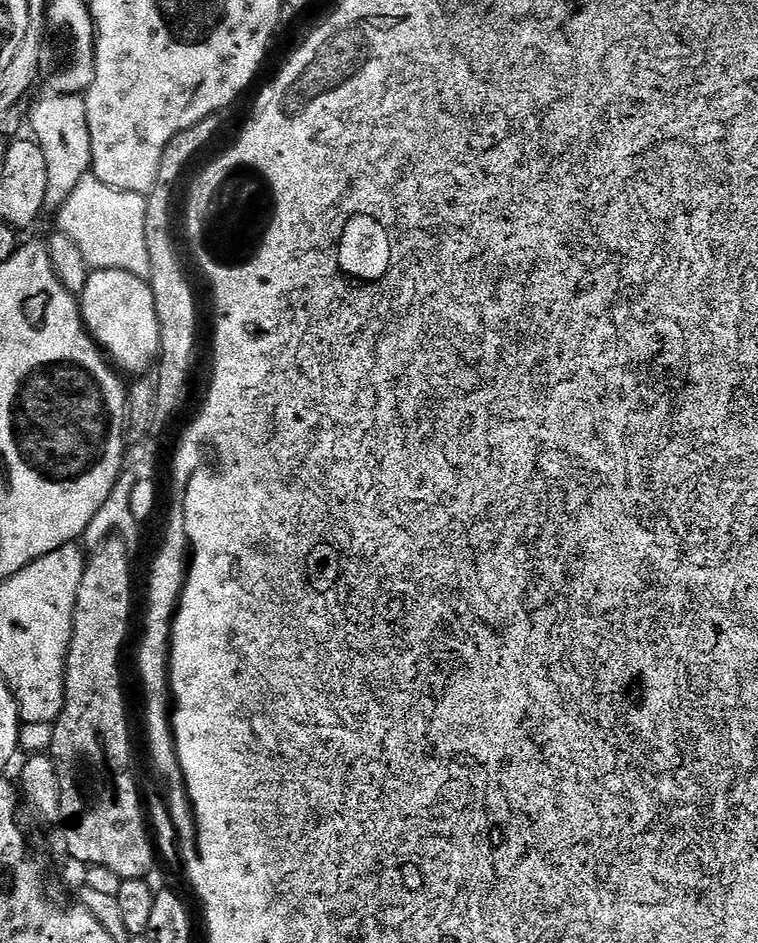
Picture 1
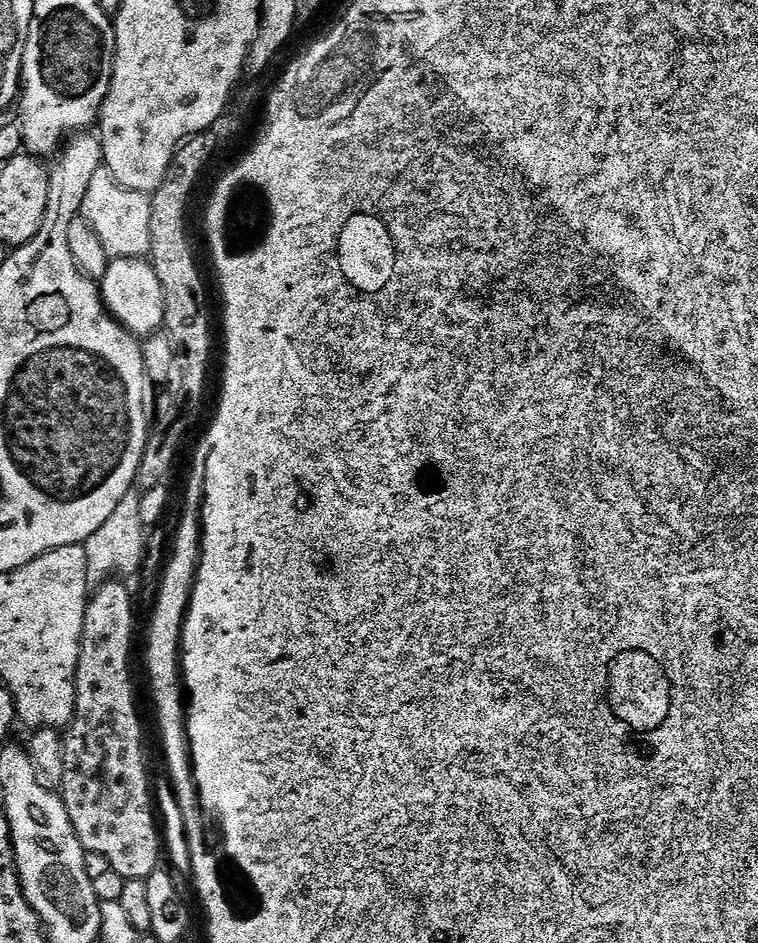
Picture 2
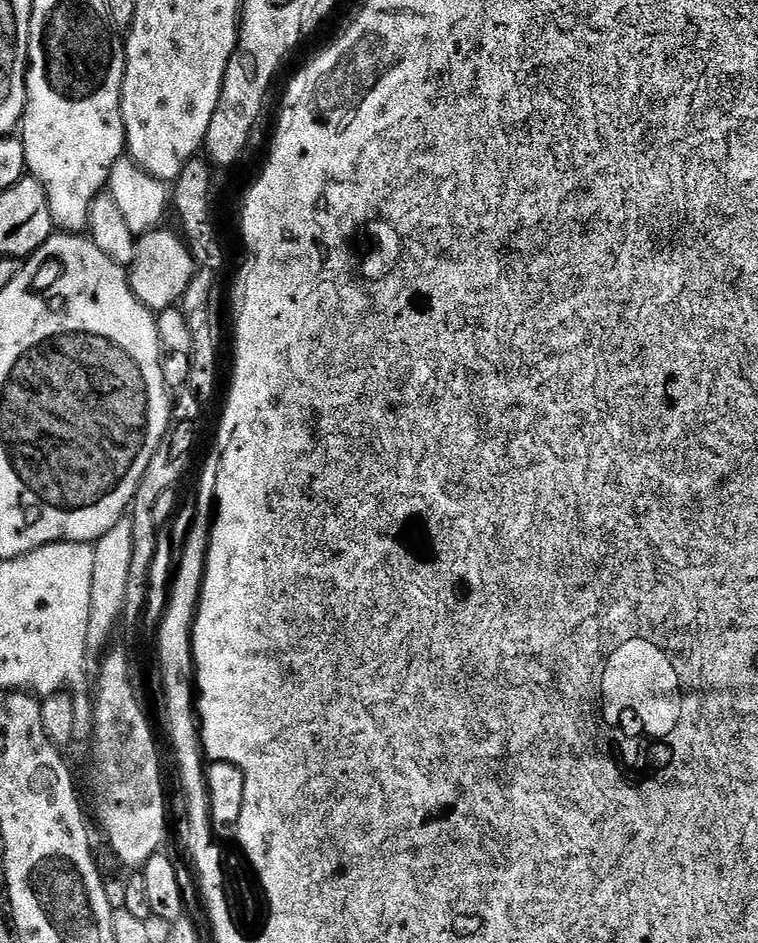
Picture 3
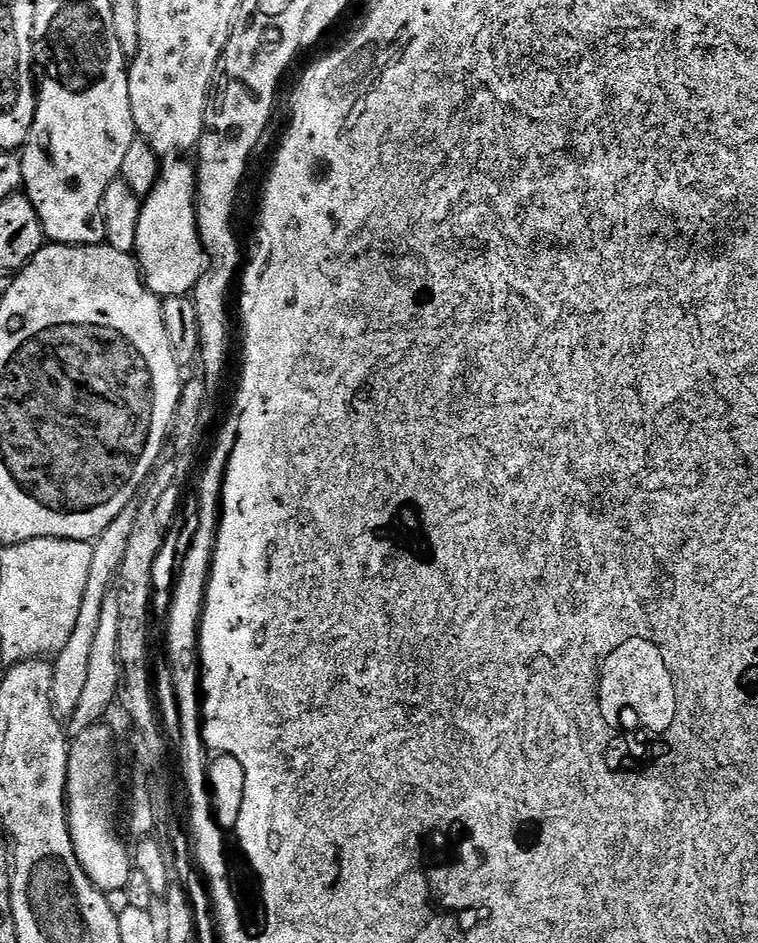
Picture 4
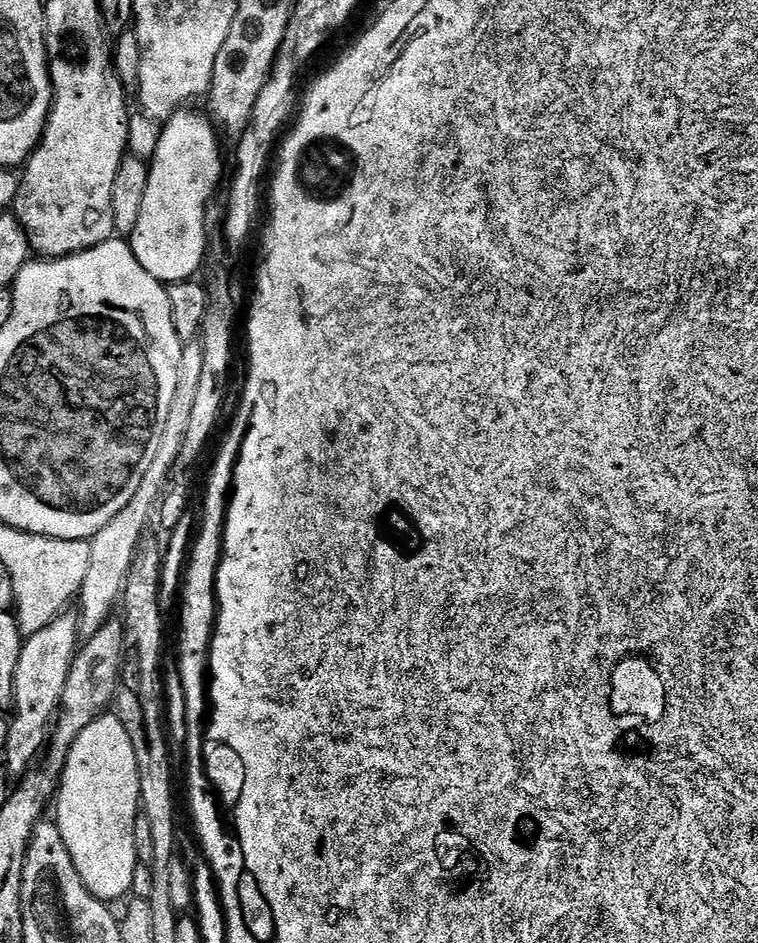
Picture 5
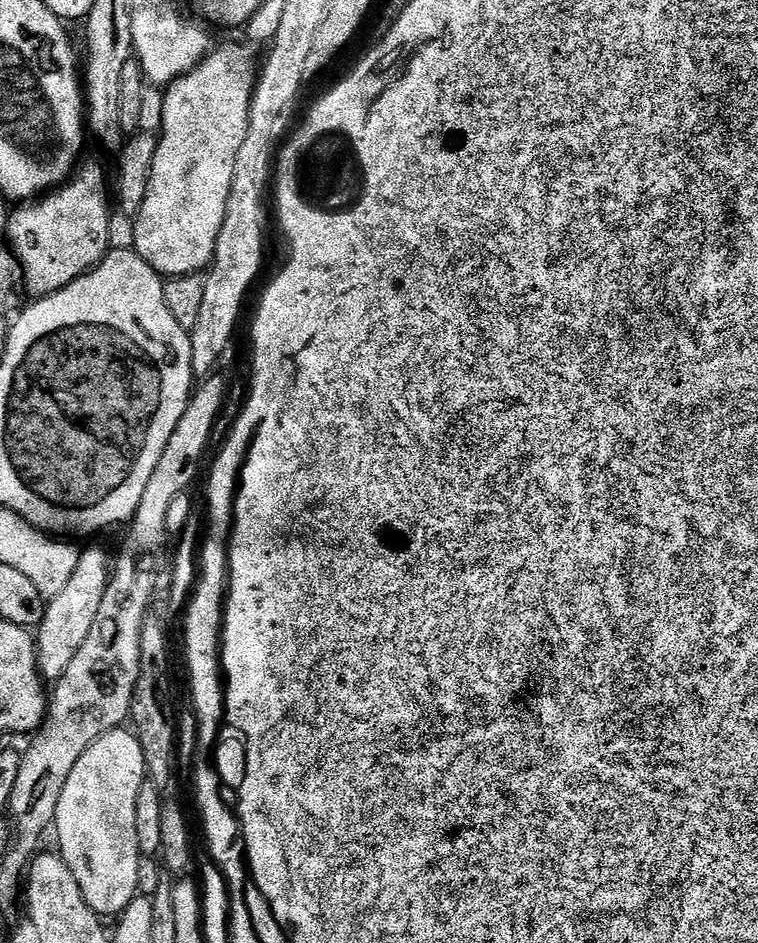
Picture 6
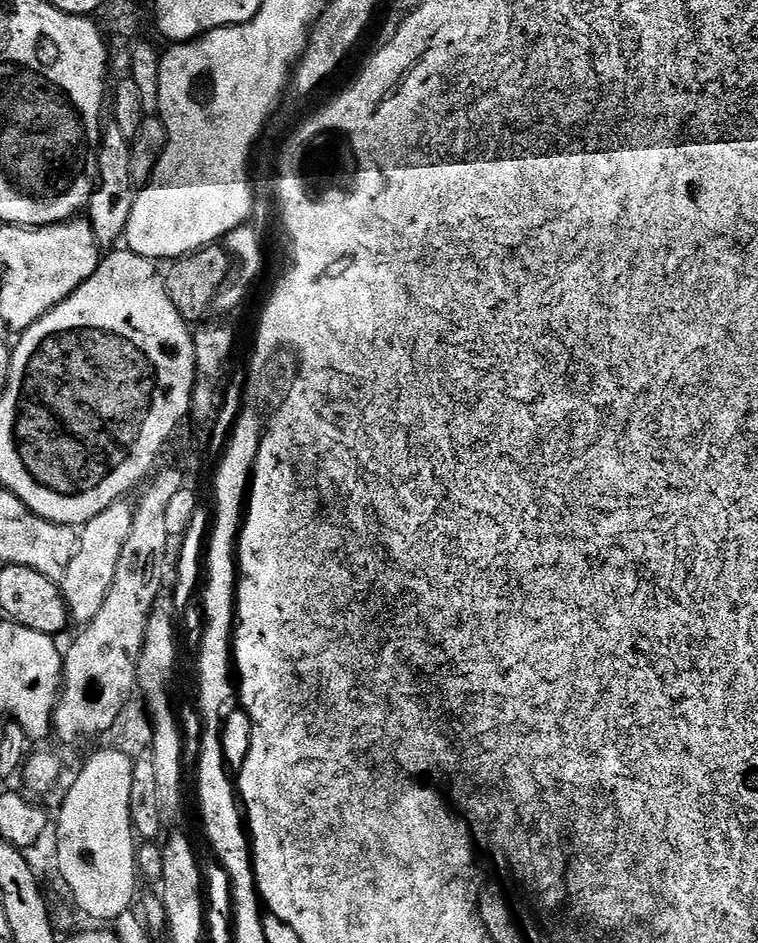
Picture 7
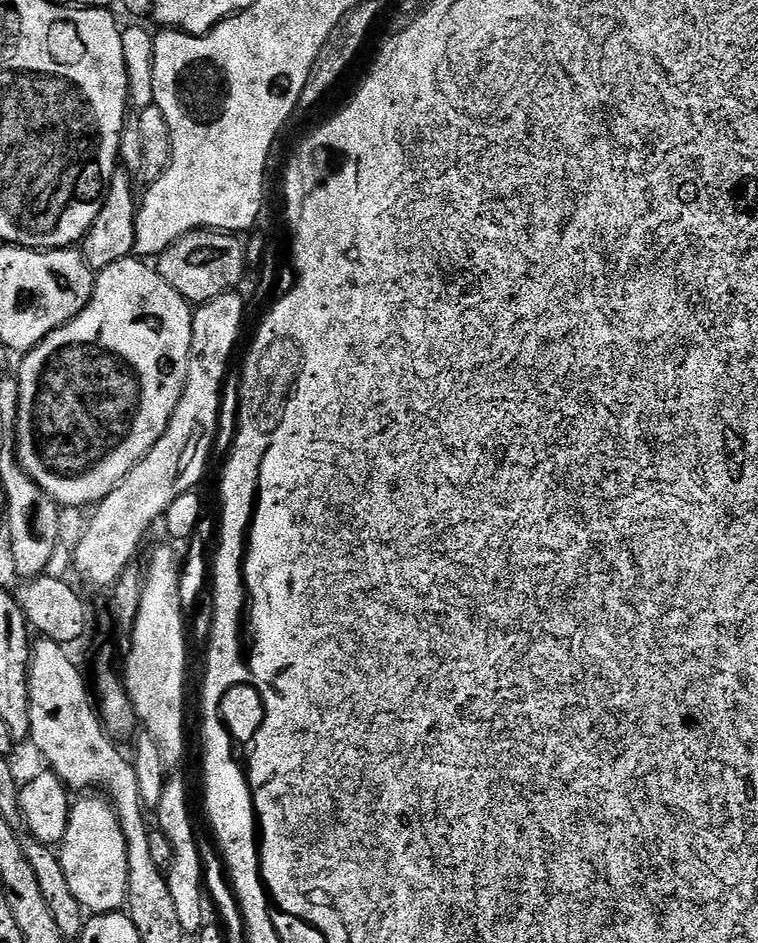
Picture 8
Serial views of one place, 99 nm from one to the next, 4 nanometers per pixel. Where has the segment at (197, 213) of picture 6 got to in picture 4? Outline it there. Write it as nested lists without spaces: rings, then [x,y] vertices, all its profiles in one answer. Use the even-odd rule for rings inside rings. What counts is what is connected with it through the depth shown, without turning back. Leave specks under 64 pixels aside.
[[[172,158],[160,169],[154,187],[143,197],[138,218],[135,259],[155,296],[186,296],[204,273],[204,248],[196,225],[196,170],[184,158]]]

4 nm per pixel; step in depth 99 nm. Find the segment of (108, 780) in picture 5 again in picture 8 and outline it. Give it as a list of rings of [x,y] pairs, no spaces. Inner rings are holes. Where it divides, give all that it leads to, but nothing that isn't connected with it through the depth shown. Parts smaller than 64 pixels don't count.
[[[90,794],[71,805],[64,839],[58,845],[60,865],[70,885],[70,894],[92,914],[119,911],[127,901],[129,862],[126,861],[125,835],[111,803]]]

